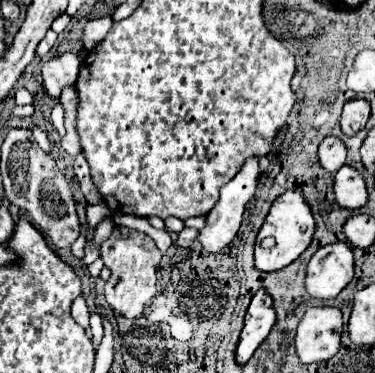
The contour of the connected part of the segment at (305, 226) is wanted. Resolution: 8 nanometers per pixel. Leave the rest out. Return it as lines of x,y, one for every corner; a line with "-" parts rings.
286,191
284,195
280,195
274,203
272,203
272,209
258,233
258,241
262,243
262,239
266,237
274,237
276,245
272,249
266,249
262,251
264,255
256,255
256,267
260,271
278,271
286,265
290,265
292,261
296,261
304,251
306,247
310,245
312,237
314,237
314,231
316,231
316,221
312,217
312,211
310,211
310,205
308,201
304,199
304,195
300,191

